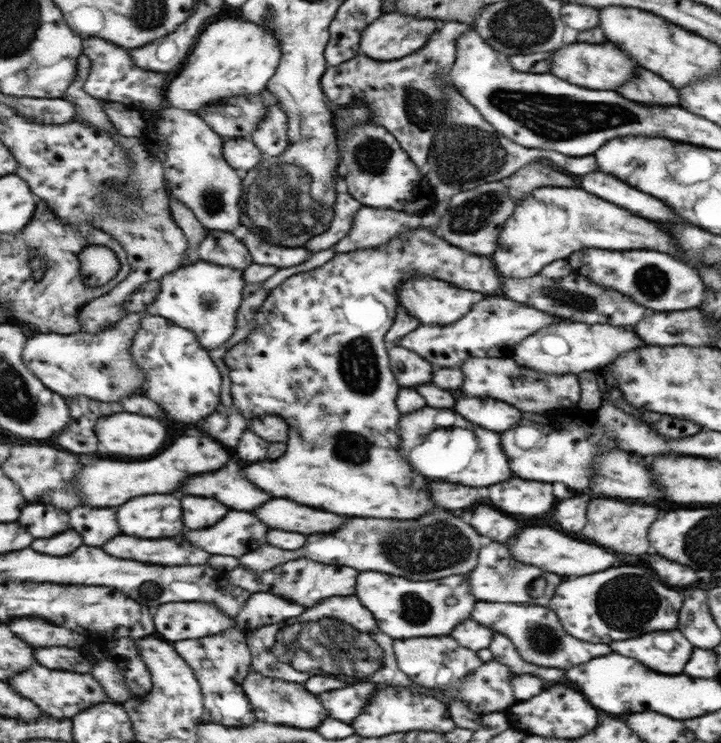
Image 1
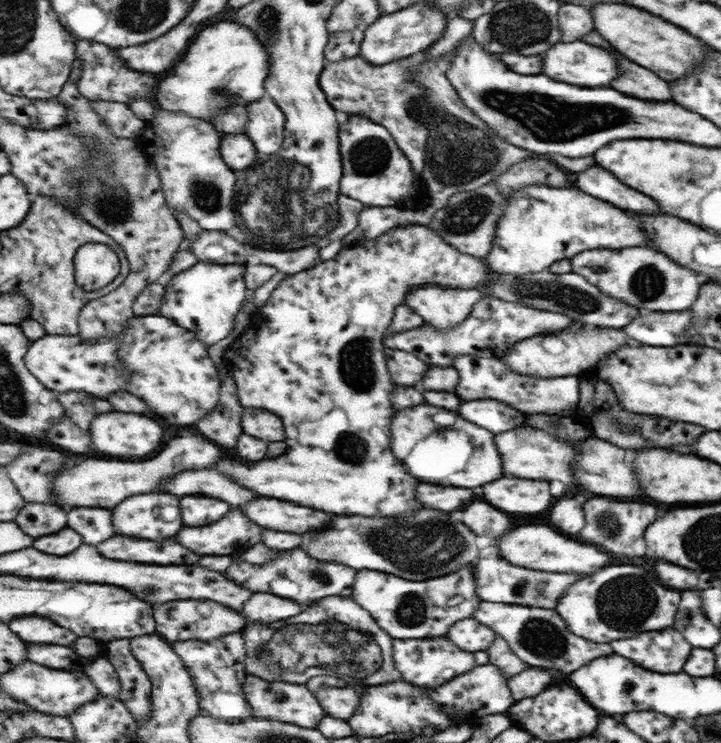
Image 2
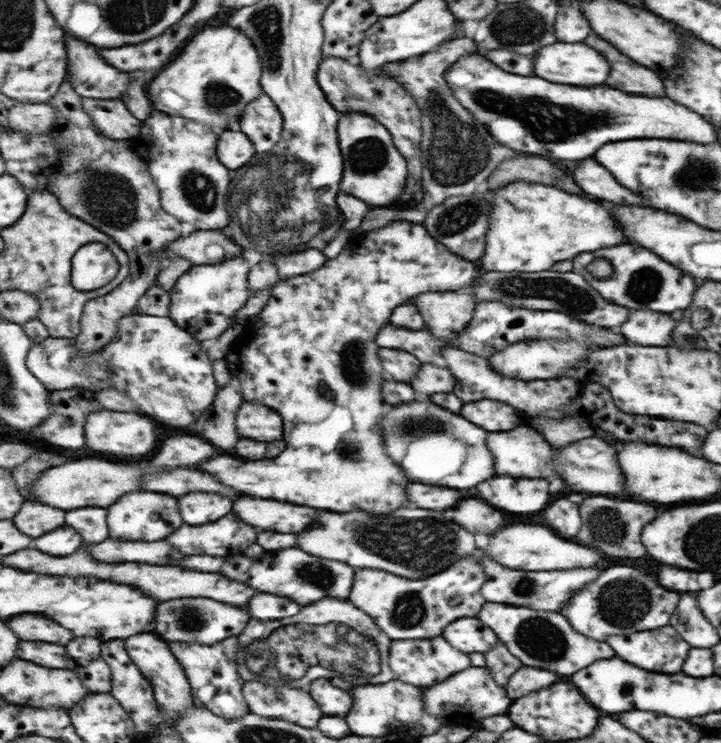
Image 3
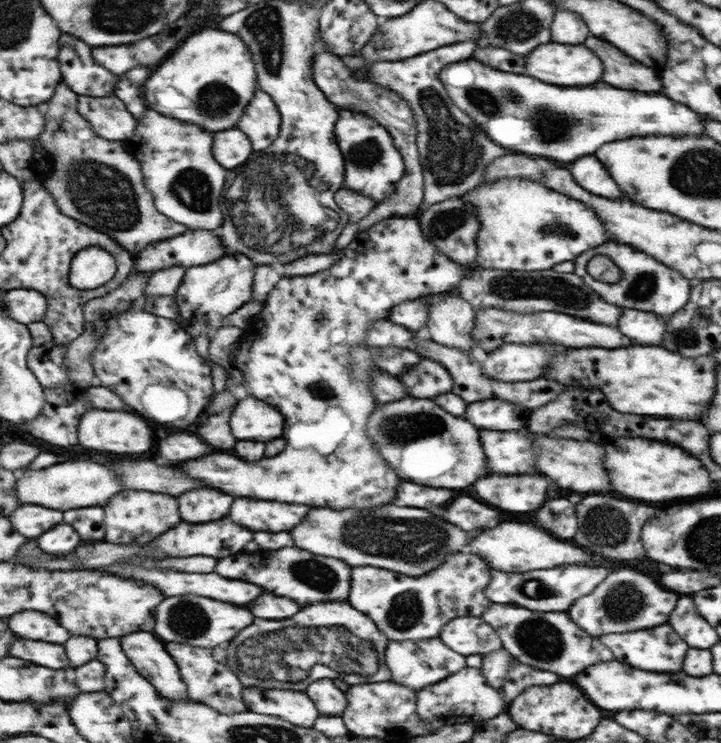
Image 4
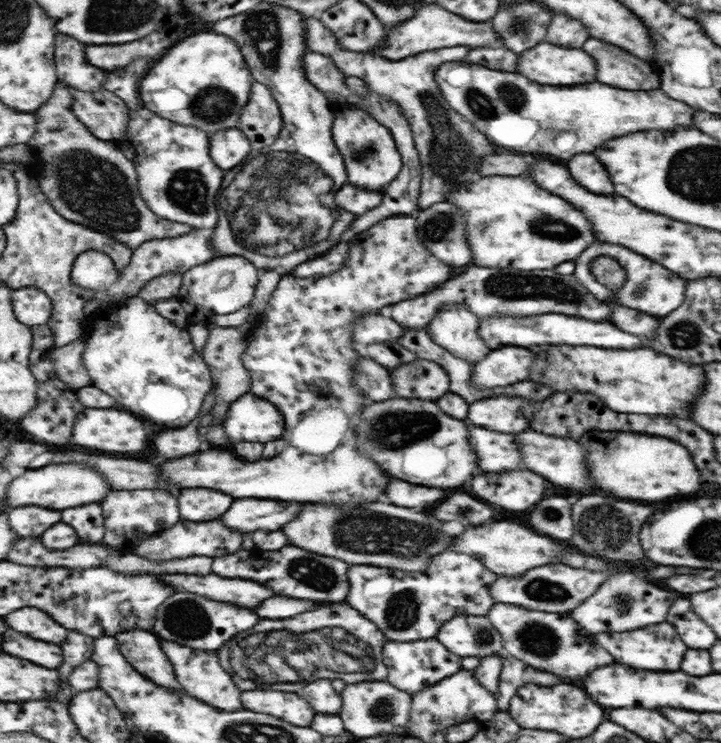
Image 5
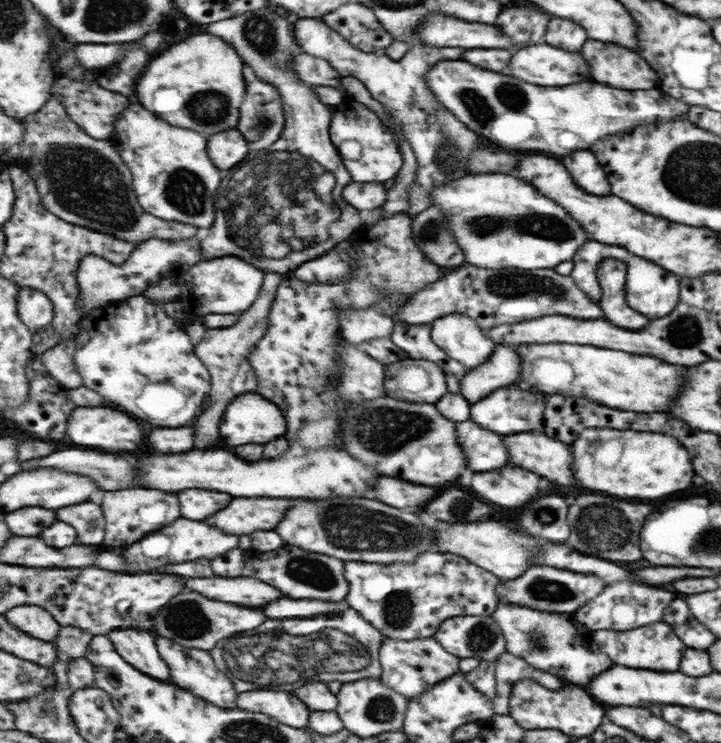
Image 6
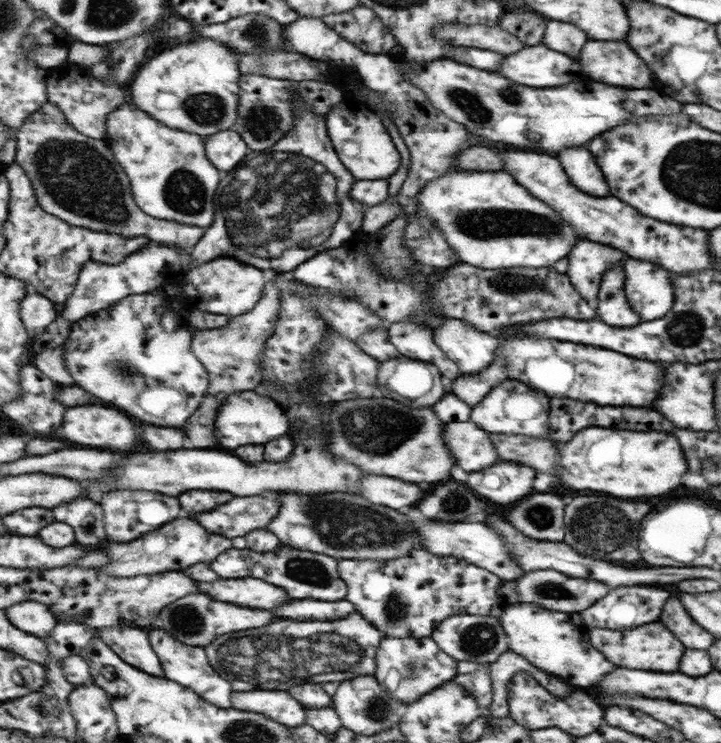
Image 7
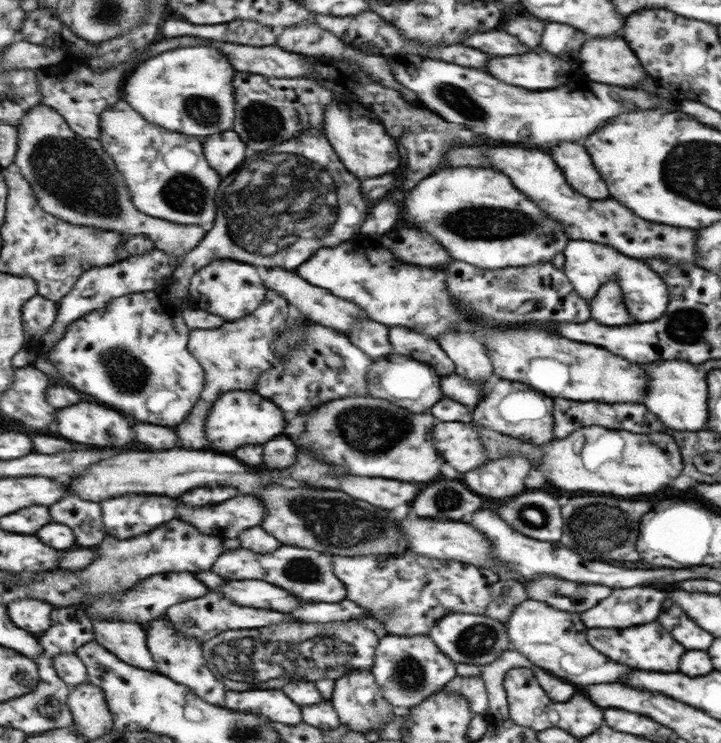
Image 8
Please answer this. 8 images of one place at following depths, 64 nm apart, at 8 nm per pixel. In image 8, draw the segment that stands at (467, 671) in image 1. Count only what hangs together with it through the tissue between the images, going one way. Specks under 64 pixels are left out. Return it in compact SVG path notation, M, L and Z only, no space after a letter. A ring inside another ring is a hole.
M387 634L378 640L368 671L374 675L374 681L381 687L386 701L395 706L399 712L406 712L432 694L438 693L443 685L449 684L457 676L457 664L443 654L427 634L410 637Z

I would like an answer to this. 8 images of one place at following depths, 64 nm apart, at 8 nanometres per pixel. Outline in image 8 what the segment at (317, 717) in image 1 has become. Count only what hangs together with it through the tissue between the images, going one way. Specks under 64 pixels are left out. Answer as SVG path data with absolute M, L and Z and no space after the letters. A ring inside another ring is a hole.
M258 689L245 692L227 691L226 707L233 711L265 716L273 723L297 724L301 722L299 706L293 704L281 689Z

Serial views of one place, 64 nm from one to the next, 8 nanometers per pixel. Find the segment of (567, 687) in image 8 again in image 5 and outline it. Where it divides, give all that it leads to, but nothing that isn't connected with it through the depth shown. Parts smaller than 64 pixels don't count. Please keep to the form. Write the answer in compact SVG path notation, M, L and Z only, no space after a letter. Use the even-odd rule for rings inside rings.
M505 652L501 653L501 668L499 671L498 687L499 694L495 692L497 710L505 712L509 706L509 700L517 693L521 684L541 684L541 686L555 686L561 678L553 676L550 672L537 670L522 660Z

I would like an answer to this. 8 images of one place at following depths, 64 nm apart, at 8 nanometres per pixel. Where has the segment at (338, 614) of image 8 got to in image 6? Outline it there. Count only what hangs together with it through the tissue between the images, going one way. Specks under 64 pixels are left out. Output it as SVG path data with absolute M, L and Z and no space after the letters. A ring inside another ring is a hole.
M279 598L271 606L265 608L269 618L309 618L315 614L333 614L343 612L347 608L345 602L315 602L315 600L289 600Z

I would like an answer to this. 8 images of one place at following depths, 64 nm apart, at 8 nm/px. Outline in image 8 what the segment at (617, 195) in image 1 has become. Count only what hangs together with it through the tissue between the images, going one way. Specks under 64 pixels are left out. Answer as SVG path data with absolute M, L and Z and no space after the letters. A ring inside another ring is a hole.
M561 142L545 151L552 155L569 183L579 194L591 199L605 199L610 196L606 183L593 165L590 153L581 148L581 143Z

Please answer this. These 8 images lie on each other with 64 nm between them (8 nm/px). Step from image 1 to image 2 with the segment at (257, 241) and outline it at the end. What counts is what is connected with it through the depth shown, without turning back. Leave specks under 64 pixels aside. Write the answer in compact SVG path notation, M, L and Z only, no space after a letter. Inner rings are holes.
M314 246L302 247L293 251L259 250L251 248L261 264L278 268L283 274L292 275L317 265L318 249Z

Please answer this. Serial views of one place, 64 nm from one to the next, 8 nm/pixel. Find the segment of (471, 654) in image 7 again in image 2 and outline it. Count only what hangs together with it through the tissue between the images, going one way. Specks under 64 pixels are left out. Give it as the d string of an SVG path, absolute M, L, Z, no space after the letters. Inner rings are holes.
M471 616L451 625L444 637L450 639L461 650L474 653L489 649L489 644L493 644L496 634L490 627L477 622Z

